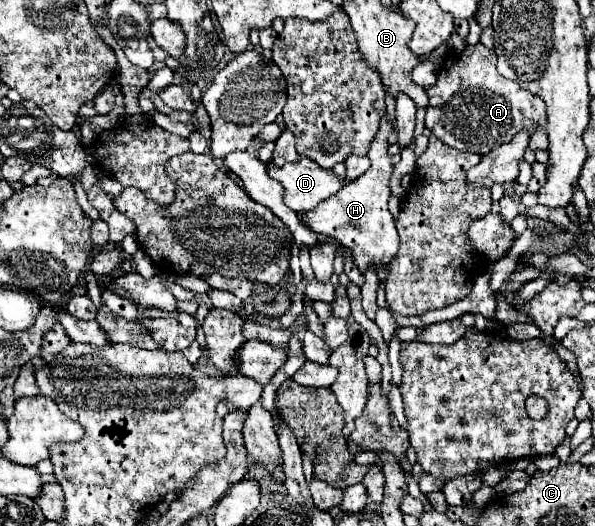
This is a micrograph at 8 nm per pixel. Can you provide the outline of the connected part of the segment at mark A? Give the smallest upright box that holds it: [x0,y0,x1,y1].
[425,43,547,155]

